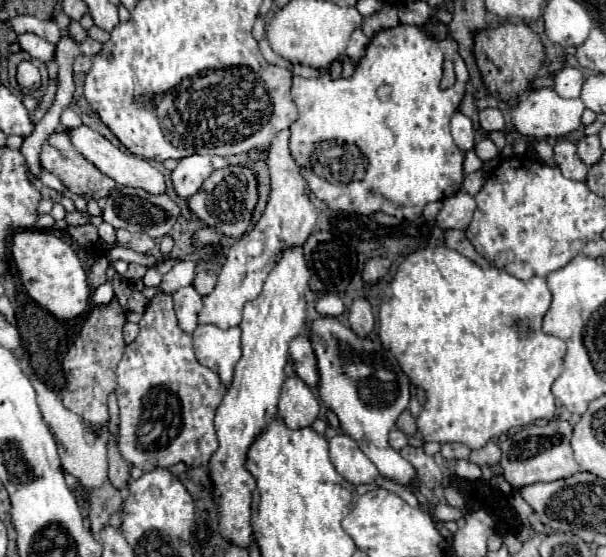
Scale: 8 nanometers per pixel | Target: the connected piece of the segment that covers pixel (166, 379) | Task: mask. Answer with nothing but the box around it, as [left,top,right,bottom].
[117,294,225,472]

